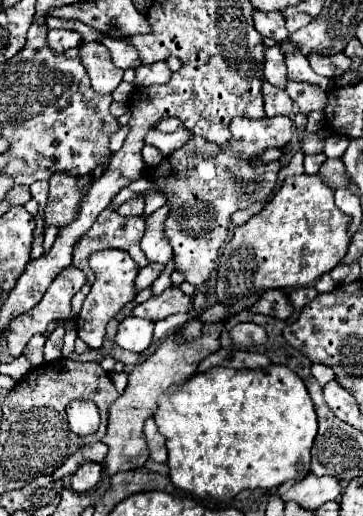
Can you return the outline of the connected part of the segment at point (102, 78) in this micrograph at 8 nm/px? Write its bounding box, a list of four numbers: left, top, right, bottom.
[78,41,124,95]

